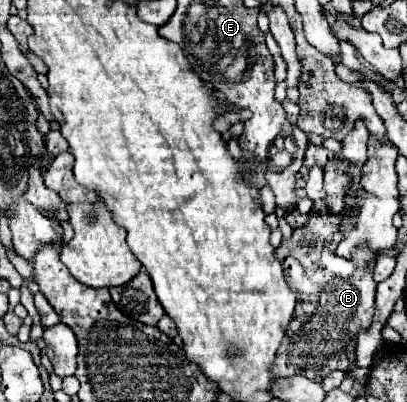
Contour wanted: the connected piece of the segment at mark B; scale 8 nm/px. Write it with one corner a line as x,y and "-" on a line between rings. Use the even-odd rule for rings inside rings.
316,200
310,218
306,226
296,228
292,238
284,238
280,248
276,248
276,258
284,268
286,282
288,286
296,292
296,310
294,316
286,328
286,336
282,338
282,344
276,352
276,360
272,364
272,374
286,378
294,374
302,374
314,382
320,382
324,376
328,376
332,370
348,370
348,358
346,358
346,344
350,342
352,334
358,334
362,328
368,328
372,324
372,314
374,314
374,294
376,294
376,282
372,280
372,264
366,264
368,256
374,260
374,252
366,250
354,250
352,258
338,258
334,254
334,248
340,244
342,234
340,234
340,224
342,224
342,214
332,214
326,208
326,200
-
308,242
314,242
312,248
308,248

